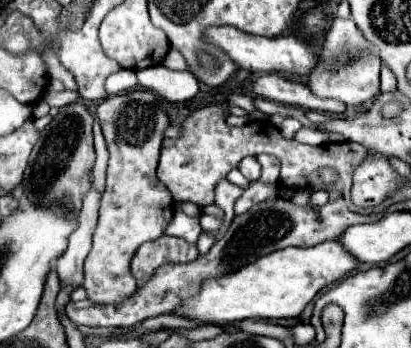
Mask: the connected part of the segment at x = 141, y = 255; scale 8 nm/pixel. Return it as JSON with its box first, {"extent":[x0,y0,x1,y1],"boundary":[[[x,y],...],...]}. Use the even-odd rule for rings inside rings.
{"extent":[130,236,198,286],"boundary":[[[160,236],[158,240],[144,242],[136,250],[130,262],[130,270],[138,286],[142,286],[162,264],[184,264],[196,258],[198,250],[194,244],[188,244],[186,240],[180,240],[176,236]]]}

